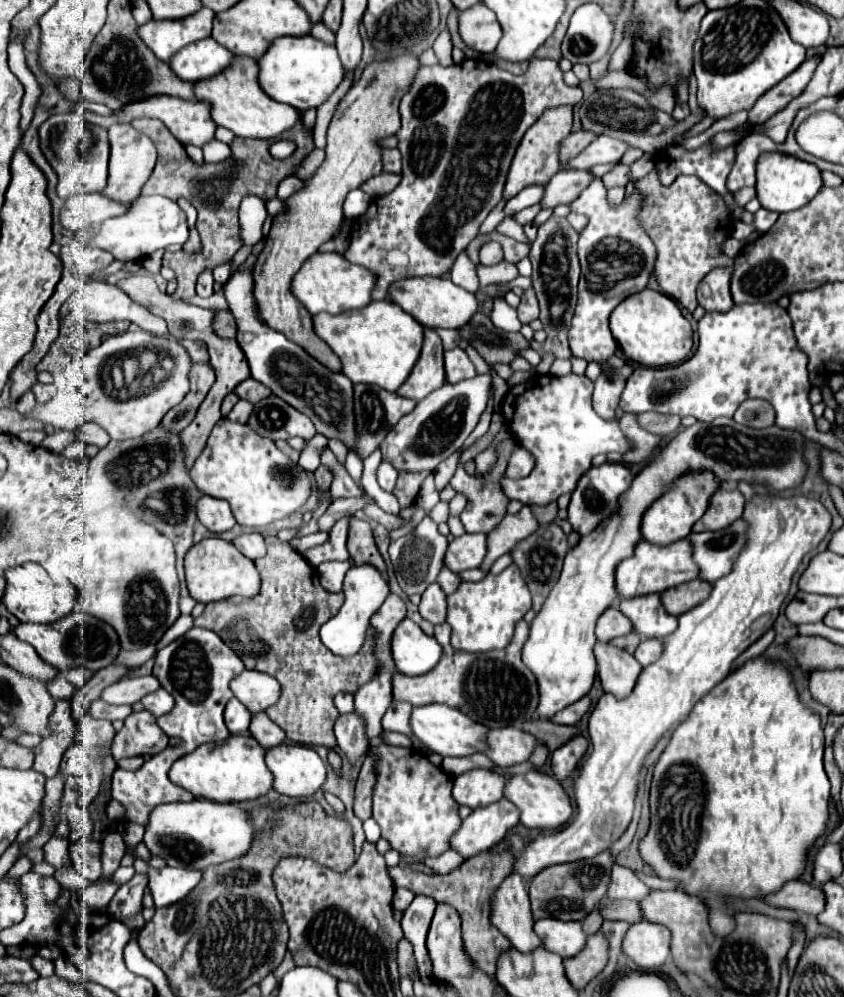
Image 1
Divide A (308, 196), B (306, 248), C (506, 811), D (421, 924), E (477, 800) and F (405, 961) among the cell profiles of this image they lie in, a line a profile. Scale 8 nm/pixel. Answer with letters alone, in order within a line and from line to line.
A B
C
D
E
F

